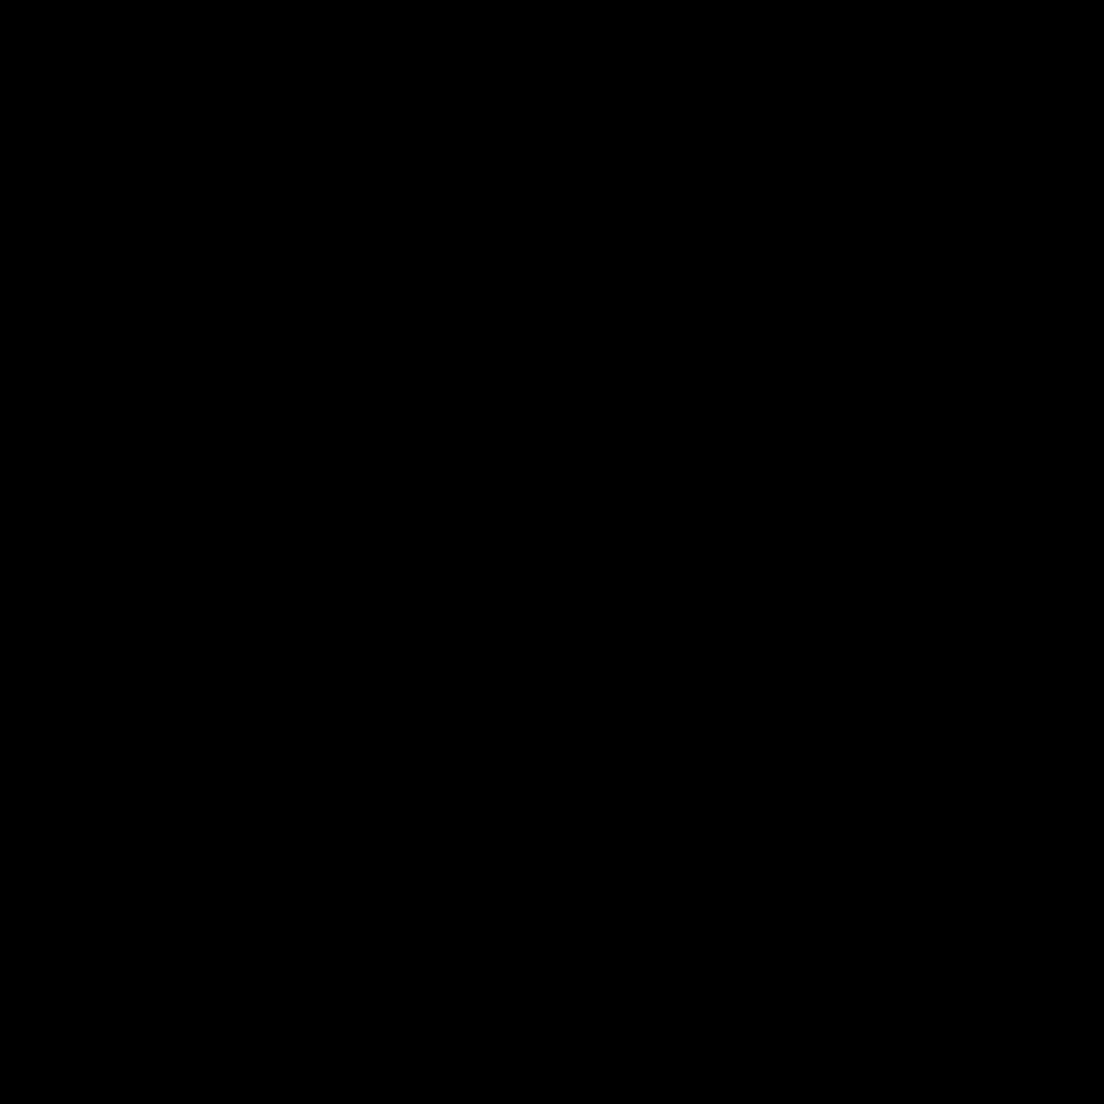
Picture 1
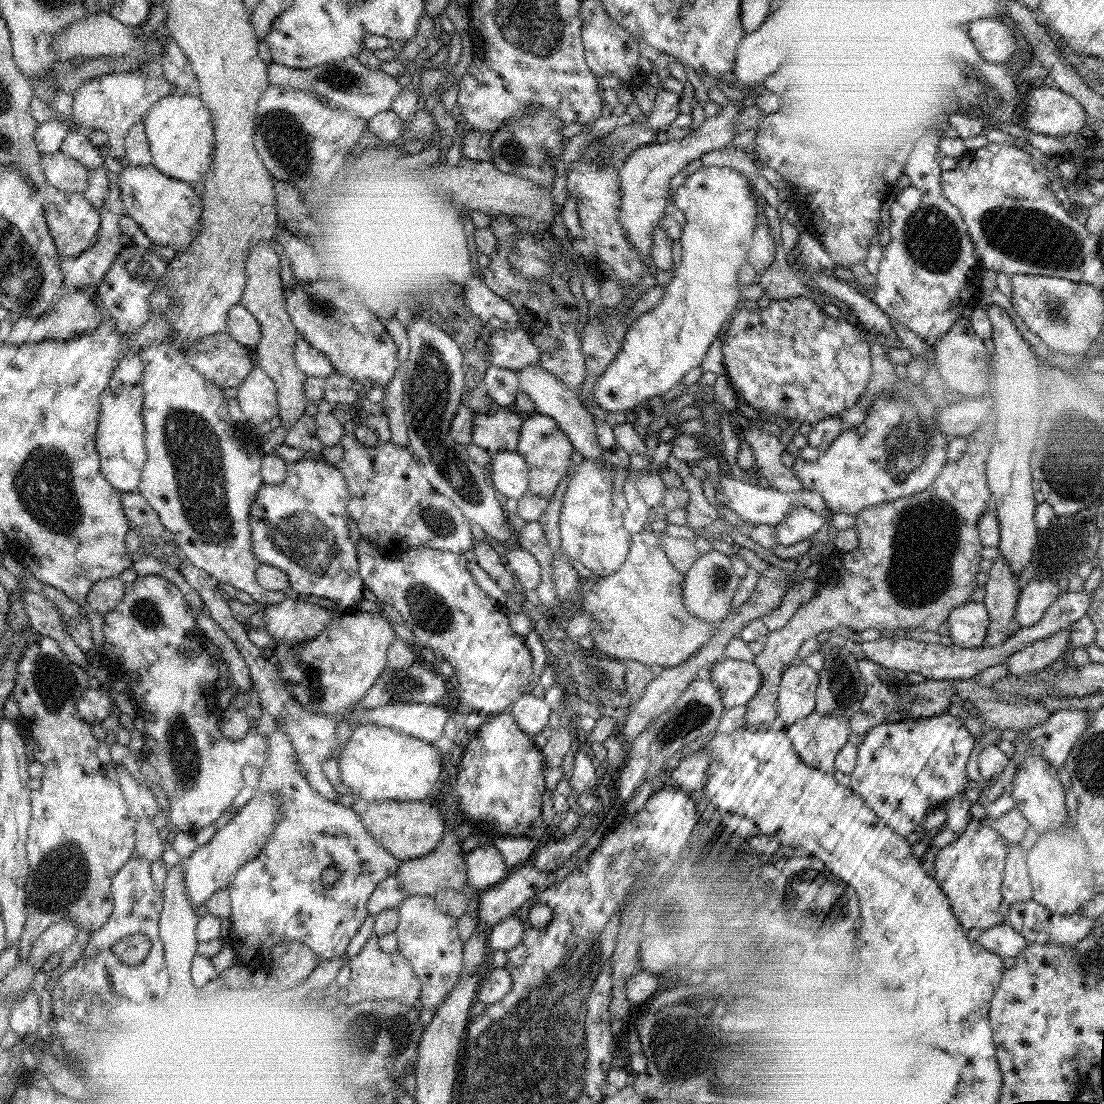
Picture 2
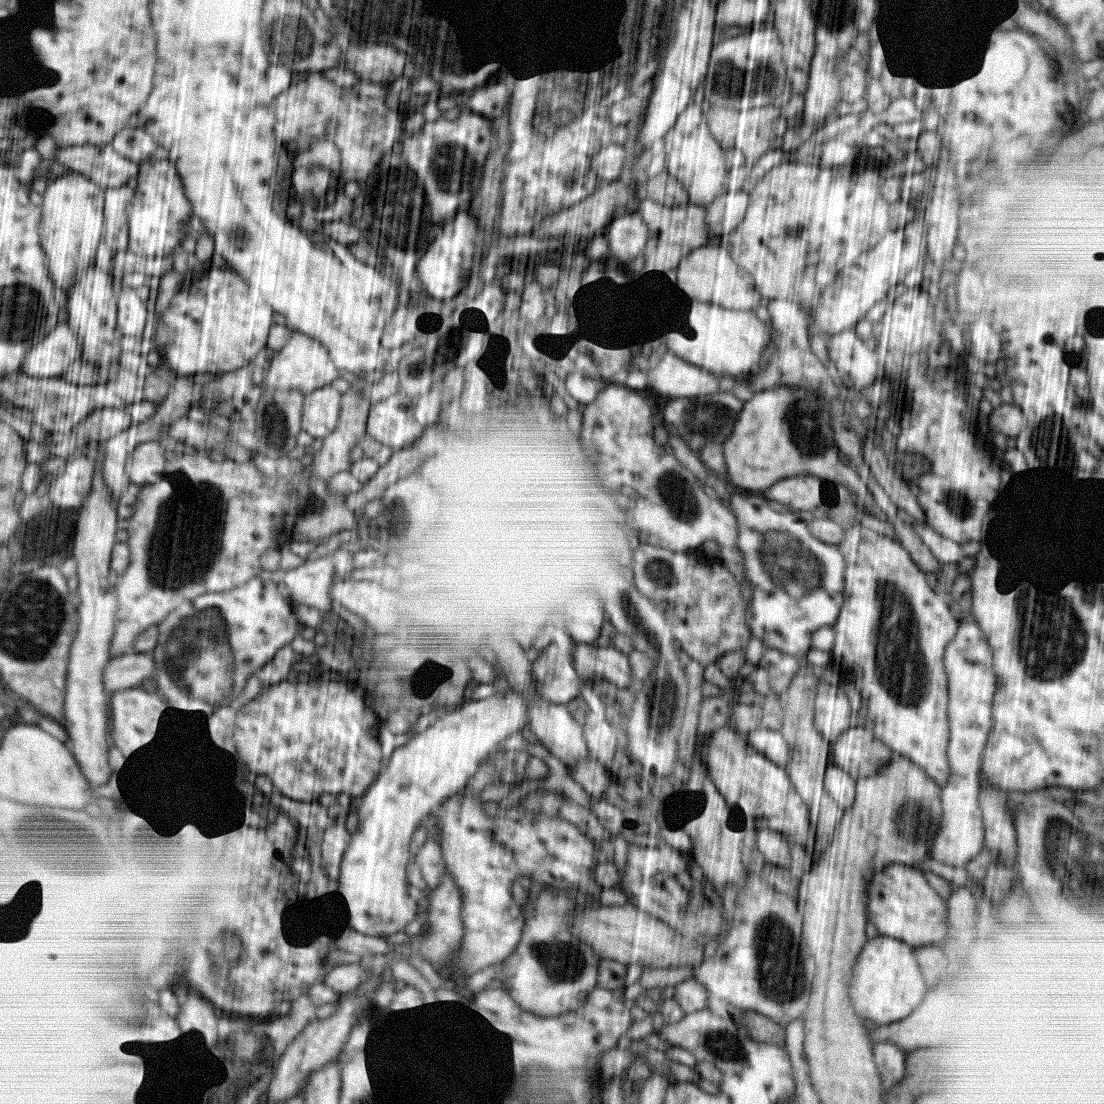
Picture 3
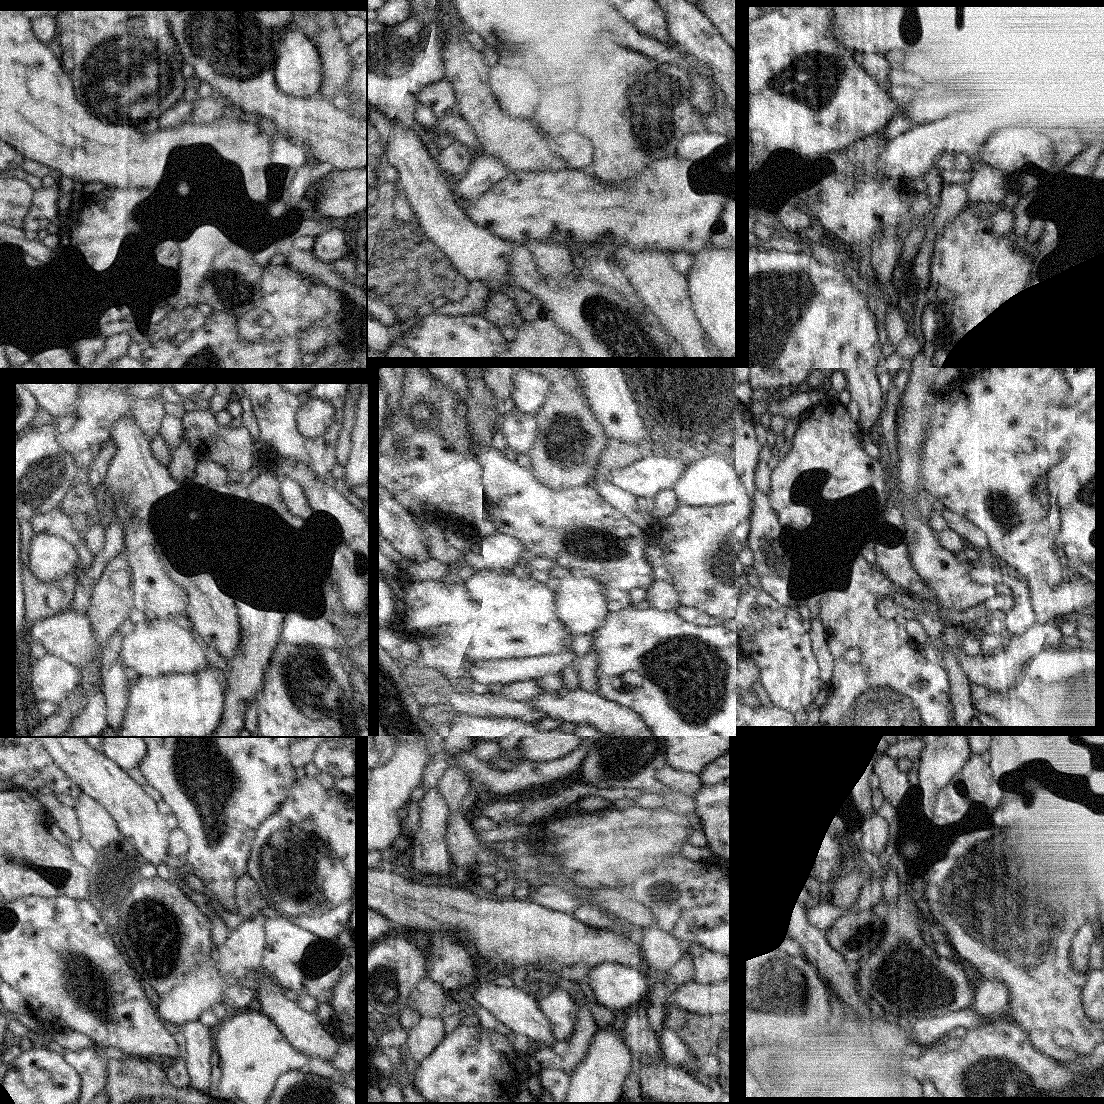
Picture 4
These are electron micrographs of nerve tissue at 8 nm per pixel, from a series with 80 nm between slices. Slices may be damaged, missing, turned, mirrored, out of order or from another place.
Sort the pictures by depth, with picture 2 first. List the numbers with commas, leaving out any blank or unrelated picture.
2, 3, 4

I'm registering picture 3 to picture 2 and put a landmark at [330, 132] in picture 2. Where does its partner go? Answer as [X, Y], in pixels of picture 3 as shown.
[740, 974]

